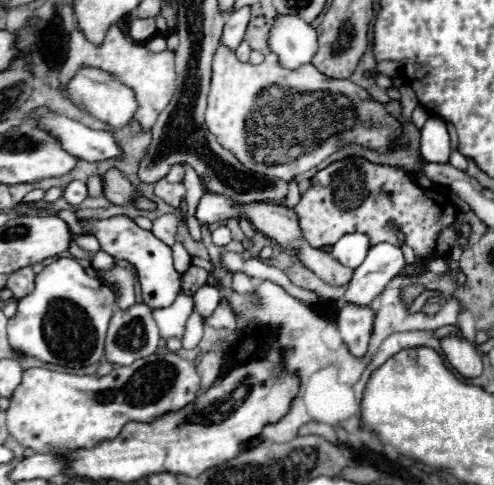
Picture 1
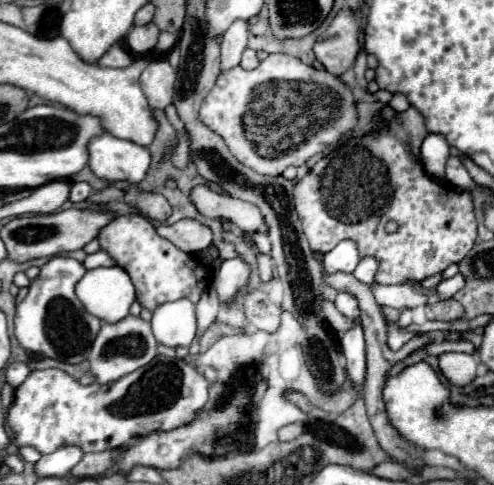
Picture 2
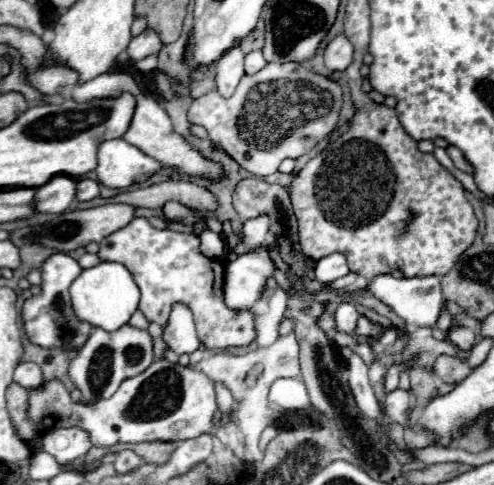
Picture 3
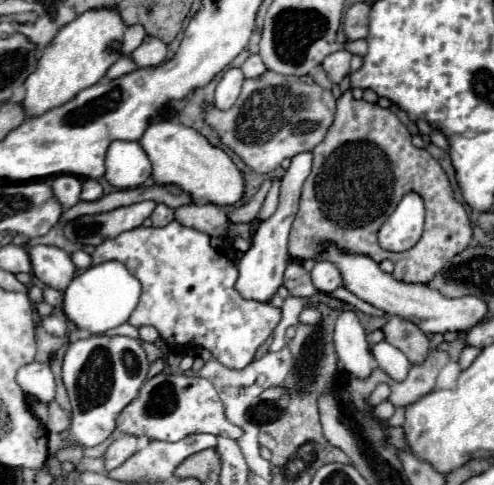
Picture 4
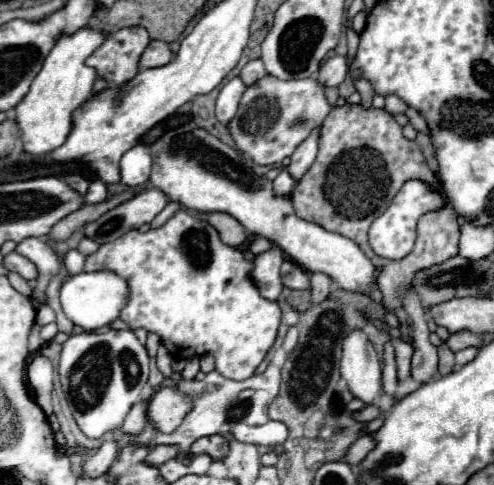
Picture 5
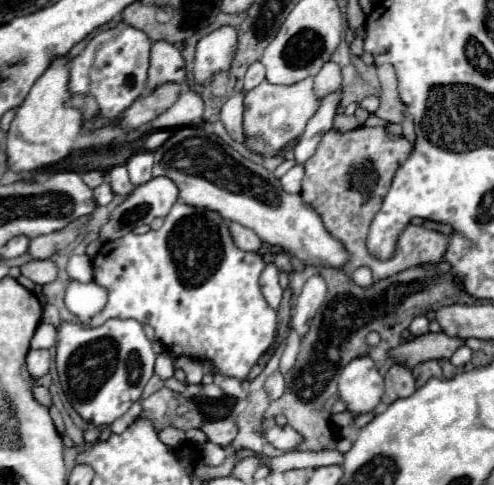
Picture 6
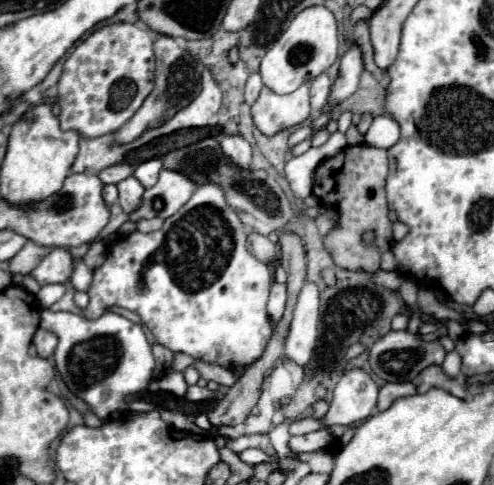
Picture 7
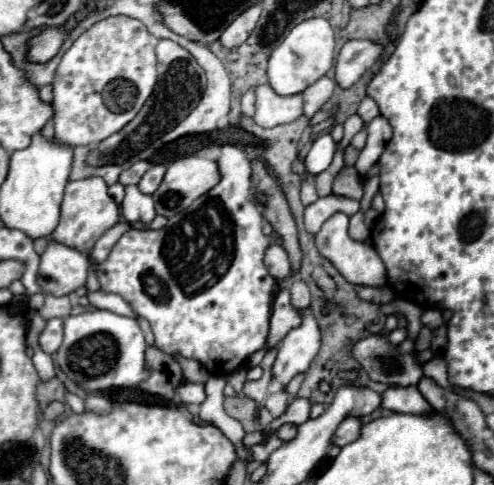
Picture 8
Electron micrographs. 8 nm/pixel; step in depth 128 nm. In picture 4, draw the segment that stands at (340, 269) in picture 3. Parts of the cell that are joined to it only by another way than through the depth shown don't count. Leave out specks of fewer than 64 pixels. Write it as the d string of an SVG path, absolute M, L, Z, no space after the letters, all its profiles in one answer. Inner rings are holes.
M316 262L314 270L312 270L312 284L320 292L334 292L338 286L342 286L338 268L328 262Z

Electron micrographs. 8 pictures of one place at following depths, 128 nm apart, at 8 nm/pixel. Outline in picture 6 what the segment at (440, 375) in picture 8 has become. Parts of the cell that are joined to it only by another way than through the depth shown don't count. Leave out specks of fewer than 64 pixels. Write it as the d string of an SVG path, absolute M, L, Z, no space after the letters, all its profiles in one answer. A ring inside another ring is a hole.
M460 346L460 348L452 354L450 362L452 362L452 366L462 368L462 366L466 366L466 362L470 362L470 358L472 358L472 350L470 350L468 346Z

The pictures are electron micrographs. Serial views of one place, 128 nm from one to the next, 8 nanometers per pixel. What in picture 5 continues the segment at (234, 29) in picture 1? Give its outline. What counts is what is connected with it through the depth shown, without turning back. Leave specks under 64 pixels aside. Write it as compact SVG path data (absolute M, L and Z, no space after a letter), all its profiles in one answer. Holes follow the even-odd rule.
M232 78L220 90L220 96L218 96L218 102L216 102L216 118L222 124L230 124L230 120L236 116L238 104L240 104L240 98L242 98L244 90L246 90L246 86L240 78Z

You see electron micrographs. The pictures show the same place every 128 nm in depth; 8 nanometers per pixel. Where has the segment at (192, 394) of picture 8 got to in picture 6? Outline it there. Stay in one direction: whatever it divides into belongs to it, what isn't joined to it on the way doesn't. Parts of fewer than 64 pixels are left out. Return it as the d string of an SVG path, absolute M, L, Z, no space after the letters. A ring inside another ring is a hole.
M164 352L158 354L158 358L156 358L156 374L158 374L162 380L168 380L168 378L174 376L174 366L172 366L172 362L166 358Z

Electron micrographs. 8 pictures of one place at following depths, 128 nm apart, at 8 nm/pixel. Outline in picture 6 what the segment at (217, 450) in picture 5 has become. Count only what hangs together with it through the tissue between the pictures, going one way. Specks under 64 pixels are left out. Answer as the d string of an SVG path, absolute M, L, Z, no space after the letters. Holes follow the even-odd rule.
M226 416L222 420L204 422L202 430L206 432L206 436L208 436L210 442L228 446L236 438L236 434L238 434L238 424L236 424L236 420L232 416Z

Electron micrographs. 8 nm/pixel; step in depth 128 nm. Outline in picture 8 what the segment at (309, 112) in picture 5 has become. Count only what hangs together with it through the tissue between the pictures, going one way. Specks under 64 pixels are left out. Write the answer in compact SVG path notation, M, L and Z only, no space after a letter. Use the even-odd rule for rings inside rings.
M270 84L256 86L256 114L254 122L264 128L288 124L302 116L302 94L278 96Z

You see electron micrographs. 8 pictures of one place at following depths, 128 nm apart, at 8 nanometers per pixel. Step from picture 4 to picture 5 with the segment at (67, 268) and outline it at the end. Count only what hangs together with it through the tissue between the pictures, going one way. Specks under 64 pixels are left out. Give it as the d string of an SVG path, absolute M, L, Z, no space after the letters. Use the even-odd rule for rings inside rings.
M24 238L22 242L18 242L16 252L26 256L28 260L32 260L38 266L40 276L37 278L37 285L33 290L33 295L41 305L44 305L48 282L60 268L58 254L52 250L52 246L44 238Z

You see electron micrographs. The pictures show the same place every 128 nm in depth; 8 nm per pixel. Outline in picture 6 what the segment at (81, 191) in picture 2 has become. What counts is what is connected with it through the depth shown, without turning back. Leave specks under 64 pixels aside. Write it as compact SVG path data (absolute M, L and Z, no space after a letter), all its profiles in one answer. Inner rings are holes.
M100 184L100 186L94 190L94 196L96 196L96 202L98 202L100 206L104 206L104 204L110 204L110 202L112 202L114 192L112 192L110 184Z

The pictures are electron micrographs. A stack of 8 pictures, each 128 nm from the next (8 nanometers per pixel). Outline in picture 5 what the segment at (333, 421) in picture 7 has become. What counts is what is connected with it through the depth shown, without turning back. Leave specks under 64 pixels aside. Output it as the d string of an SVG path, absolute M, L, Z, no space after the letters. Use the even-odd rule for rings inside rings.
M352 332L352 336L344 340L340 372L354 398L364 404L372 404L378 398L382 390L382 366L364 332Z

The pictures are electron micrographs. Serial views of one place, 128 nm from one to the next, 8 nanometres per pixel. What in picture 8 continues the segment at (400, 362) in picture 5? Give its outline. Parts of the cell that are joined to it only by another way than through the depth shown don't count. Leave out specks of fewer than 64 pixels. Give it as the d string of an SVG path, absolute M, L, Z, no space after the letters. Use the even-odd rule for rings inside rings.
M388 388L382 394L382 406L392 410L392 412L402 412L402 414L432 414L434 408L428 404L428 400L424 400L424 396L418 392L418 388Z

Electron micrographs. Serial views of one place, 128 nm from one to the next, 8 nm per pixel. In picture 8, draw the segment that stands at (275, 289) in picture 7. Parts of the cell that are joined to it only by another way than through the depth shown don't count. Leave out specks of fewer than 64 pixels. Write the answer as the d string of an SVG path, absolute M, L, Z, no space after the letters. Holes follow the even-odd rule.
M280 290L278 296L276 296L276 300L274 300L274 306L272 306L272 318L270 318L270 330L268 330L268 336L266 336L266 344L264 344L264 348L260 348L258 352L254 352L250 356L250 360L262 360L266 356L266 352L272 350L272 348L276 348L280 344L280 340L292 328L296 328L300 322L302 322L302 316L292 306L290 292L288 290Z

